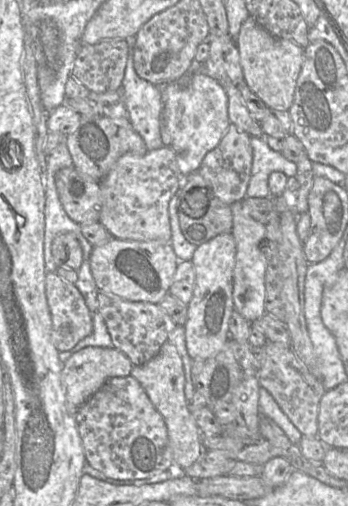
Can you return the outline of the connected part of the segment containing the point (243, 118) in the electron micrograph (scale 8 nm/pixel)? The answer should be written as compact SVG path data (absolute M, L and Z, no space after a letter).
M216 75L217 80L228 96L228 117L232 124L253 137L267 136L258 122L254 120L241 99L238 89L226 75Z

